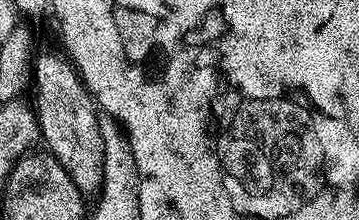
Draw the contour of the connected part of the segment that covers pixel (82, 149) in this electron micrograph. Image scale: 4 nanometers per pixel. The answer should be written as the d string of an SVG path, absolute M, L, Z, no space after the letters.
M38 52L33 62L31 85L34 90L37 88L35 112L41 128L41 141L61 164L63 171L71 175L71 183L75 183L75 187L97 191L103 181L103 135L99 135L99 110L81 82L76 65L68 56L58 53Z

